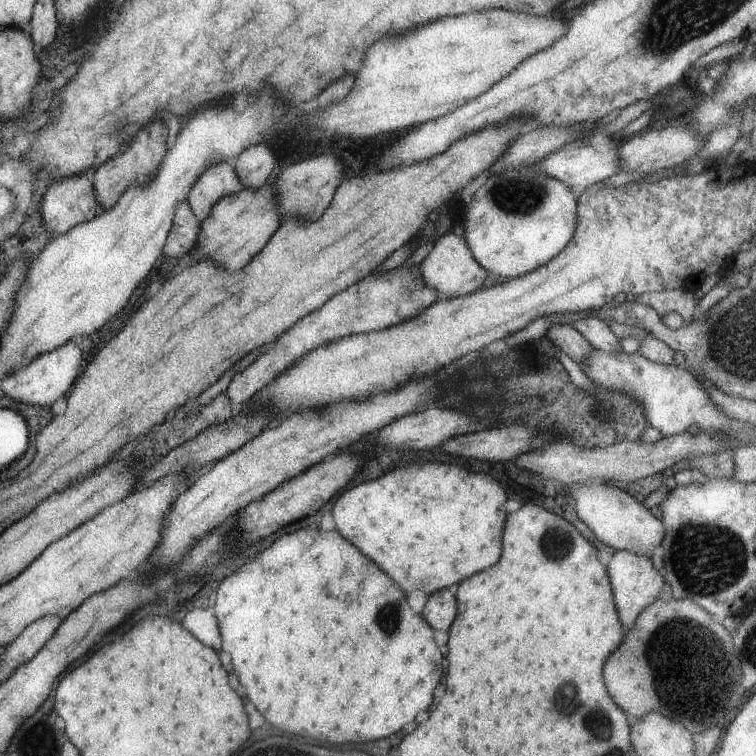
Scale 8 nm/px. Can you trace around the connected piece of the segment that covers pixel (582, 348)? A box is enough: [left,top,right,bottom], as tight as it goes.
[545,323,594,366]

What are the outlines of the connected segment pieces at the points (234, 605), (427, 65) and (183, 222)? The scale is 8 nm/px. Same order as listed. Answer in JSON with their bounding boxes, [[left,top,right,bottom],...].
[[212,530,444,746],[308,10,568,138],[163,201,201,260]]

